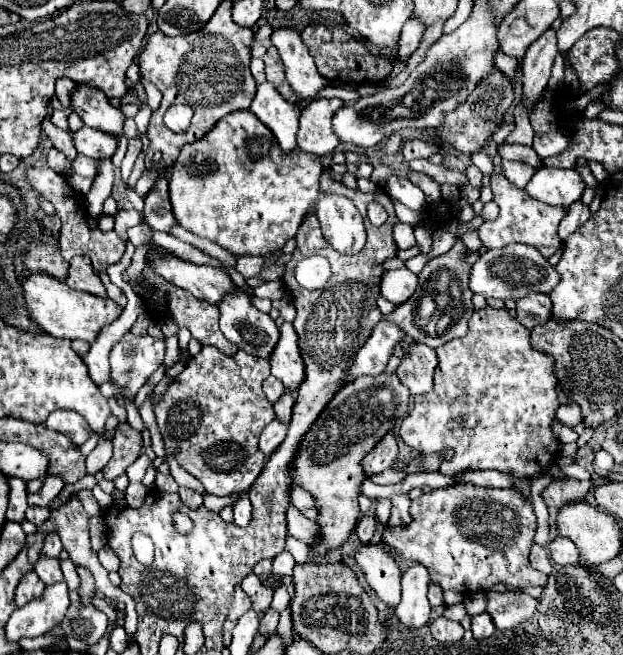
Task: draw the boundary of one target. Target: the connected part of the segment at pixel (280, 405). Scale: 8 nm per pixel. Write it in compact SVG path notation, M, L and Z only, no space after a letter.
M285 388L283 396L275 402L275 412L279 414L279 418L281 418L283 422L289 422L291 412L293 412L293 404L295 404L295 396L293 396L293 392L291 392L291 390L287 390L287 388Z

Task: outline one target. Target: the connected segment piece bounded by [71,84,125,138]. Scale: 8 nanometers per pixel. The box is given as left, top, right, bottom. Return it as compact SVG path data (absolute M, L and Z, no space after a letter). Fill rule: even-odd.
M77 84L71 104L73 104L73 112L81 116L85 126L113 134L115 138L123 134L125 116L119 108L111 106L109 98L101 90L95 90L93 86Z

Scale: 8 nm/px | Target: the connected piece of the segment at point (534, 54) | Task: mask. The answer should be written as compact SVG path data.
M551 28L545 34L541 34L523 56L523 62L521 62L521 70L523 70L521 102L525 104L525 108L529 112L543 98L555 56L557 56L557 40L555 40L555 30L551 30Z

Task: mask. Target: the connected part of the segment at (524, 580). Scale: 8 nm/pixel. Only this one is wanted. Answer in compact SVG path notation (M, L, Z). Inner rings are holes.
M459 484L459 486L447 486L447 488L437 488L431 494L423 494L419 500L411 502L411 524L403 526L393 526L387 528L383 532L383 542L391 548L391 552L399 558L399 560L409 560L409 562L417 562L427 566L429 570L429 578L433 584L439 584L443 590L455 590L455 592L477 592L477 590L487 590L499 582L509 584L513 590L525 590L531 586L545 586L547 584L547 576L535 568L531 568L529 564L529 552L531 552L531 544L533 544L533 534L535 534L535 514L533 514L533 506L515 490L511 488L481 488L481 486L473 486L473 484Z

